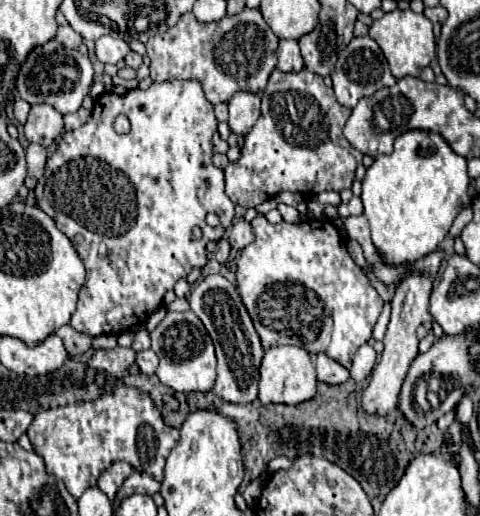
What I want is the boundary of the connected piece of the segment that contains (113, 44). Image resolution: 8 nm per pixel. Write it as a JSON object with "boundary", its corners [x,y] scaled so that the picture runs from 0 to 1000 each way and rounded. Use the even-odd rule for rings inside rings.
{"boundary":[[[208,70],[200,78],[200,112],[217,124],[242,124],[258,116],[258,109],[271,101],[267,85],[238,70]]]}

